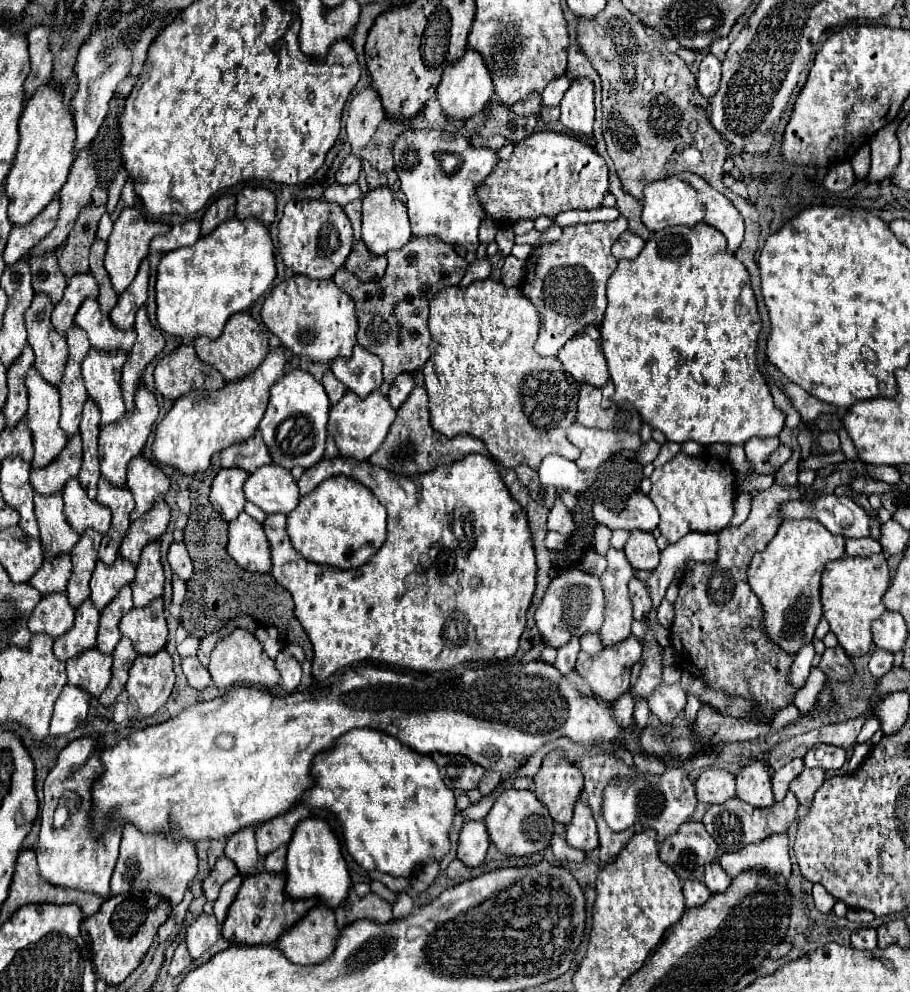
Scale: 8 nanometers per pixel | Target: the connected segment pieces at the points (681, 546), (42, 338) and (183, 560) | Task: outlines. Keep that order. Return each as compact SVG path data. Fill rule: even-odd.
M691 532L685 538L681 538L679 542L669 544L661 552L661 562L655 568L653 576L647 580L653 606L657 608L661 604L671 578L675 576L675 572L679 568L683 568L687 564L687 560L713 562L717 558L717 548L719 548L718 534L701 532Z
M35 294L31 308L25 312L27 344L35 352L35 370L55 388L59 388L65 366L69 360L69 350L65 336L59 336L51 328L53 304L47 296Z
M173 542L171 544L167 560L169 560L169 566L171 566L175 576L179 576L181 580L189 580L191 578L193 564L191 564L191 558L189 558L187 548L185 548L183 542Z

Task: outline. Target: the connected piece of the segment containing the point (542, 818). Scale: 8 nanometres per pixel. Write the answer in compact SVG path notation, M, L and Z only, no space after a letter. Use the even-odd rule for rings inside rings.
M505 790L489 810L485 818L491 842L497 846L499 852L505 856L531 856L549 848L549 840L553 836L553 820L549 816L547 806L531 790Z

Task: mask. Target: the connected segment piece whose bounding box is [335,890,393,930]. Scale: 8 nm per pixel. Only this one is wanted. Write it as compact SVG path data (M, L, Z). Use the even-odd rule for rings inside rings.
M351 890L347 904L343 904L343 908L335 908L335 916L337 916L339 930L343 930L345 926L353 924L355 920L363 920L363 918L375 920L379 924L387 924L393 918L389 902L381 900L379 896L375 896L371 892L363 898L359 898L353 890Z

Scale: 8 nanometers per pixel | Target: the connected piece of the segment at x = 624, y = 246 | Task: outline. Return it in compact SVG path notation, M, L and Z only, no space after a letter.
M623 232L623 236L619 236L619 240L613 244L613 256L617 260L633 260L639 256L639 252L643 250L645 240L635 236L633 232Z

